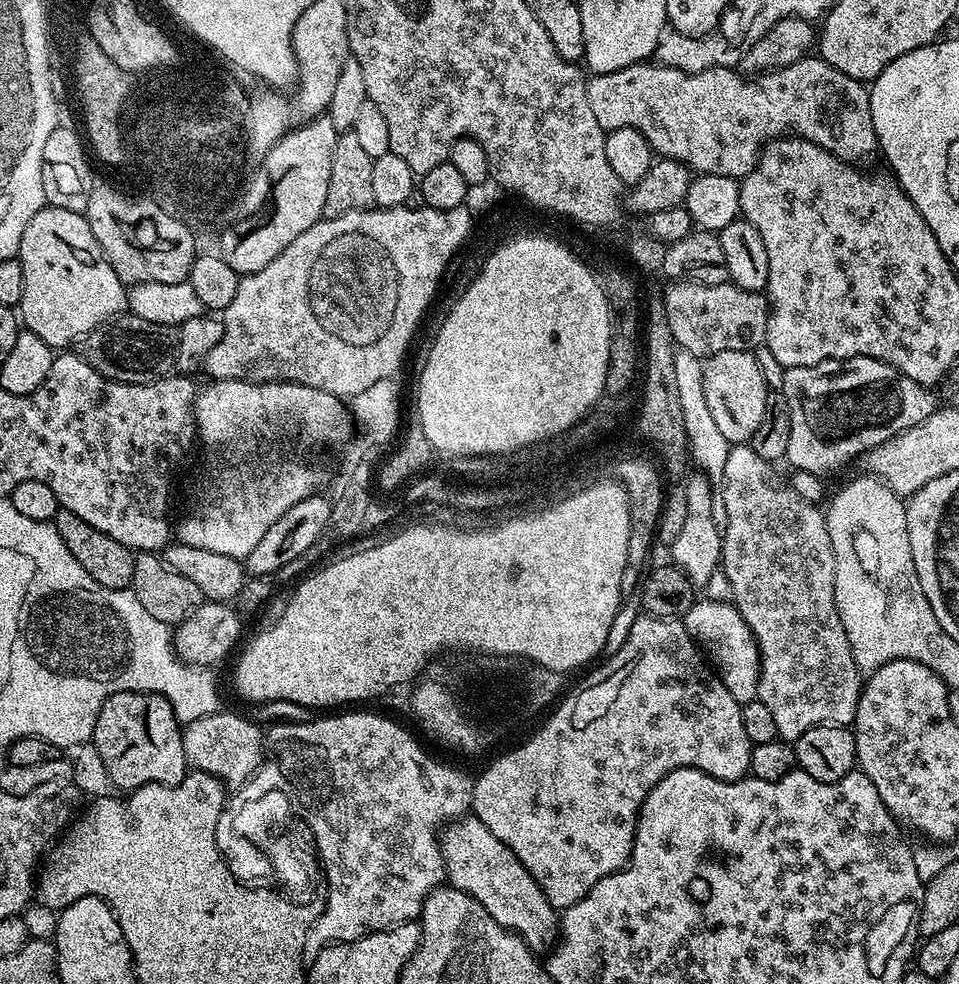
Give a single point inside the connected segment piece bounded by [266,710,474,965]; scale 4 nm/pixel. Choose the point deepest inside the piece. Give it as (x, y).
(376, 809)

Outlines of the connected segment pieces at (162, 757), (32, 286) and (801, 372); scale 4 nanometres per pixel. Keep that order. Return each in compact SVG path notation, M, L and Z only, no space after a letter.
M119 692L108 696L98 714L90 743L102 754L106 770L117 789L135 790L147 784L180 784L186 775L186 761L182 746L181 721L176 719L172 703L153 692Z
M51 206L38 210L38 214L26 222L26 230L22 230L18 259L22 266L22 298L18 315L27 331L38 334L38 338L42 338L42 342L54 350L64 350L75 345L94 329L119 317L119 312L123 313L128 307L126 285L120 281L118 274L114 274L114 266L110 266L102 254L98 238L94 238L87 218L81 213Z
M855 356L849 360L827 360L818 366L810 366L809 368L789 368L784 374L782 391L788 397L788 408L792 412L790 418L790 446L786 446L787 463L792 463L791 467L797 472L809 472L821 478L828 478L831 472L842 471L851 460L859 461L864 453L869 452L874 446L882 446L882 442L894 438L894 434L898 434L910 426L918 426L918 422L930 418L930 414L935 412L938 407L938 401L932 397L933 389L931 387L901 376L897 368L893 368L891 364L884 364L881 360L875 360L869 356Z

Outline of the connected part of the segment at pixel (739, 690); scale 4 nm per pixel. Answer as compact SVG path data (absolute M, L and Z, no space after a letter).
M697 599L682 617L684 629L690 638L696 641L703 655L710 661L711 667L718 673L720 681L734 694L740 705L749 704L758 696L760 681L760 651L756 645L750 626L742 618L735 604L726 601Z

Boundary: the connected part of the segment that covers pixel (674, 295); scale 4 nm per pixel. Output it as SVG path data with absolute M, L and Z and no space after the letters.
M677 280L662 292L670 333L681 349L701 358L722 350L754 352L766 341L768 297L764 292L743 292L737 284L695 284Z

